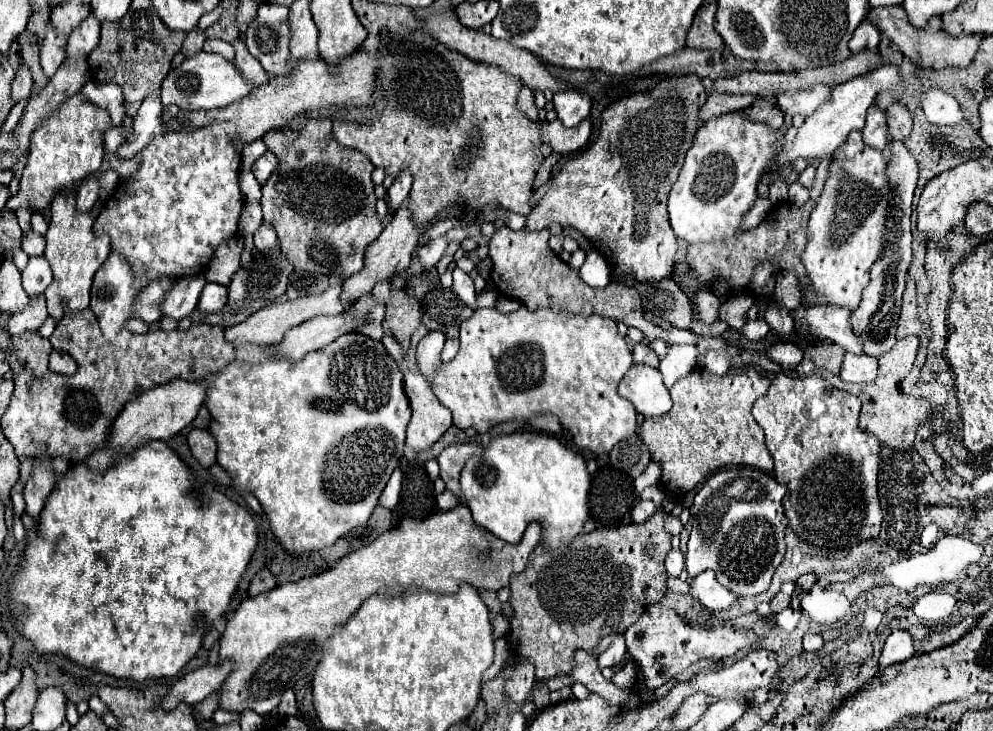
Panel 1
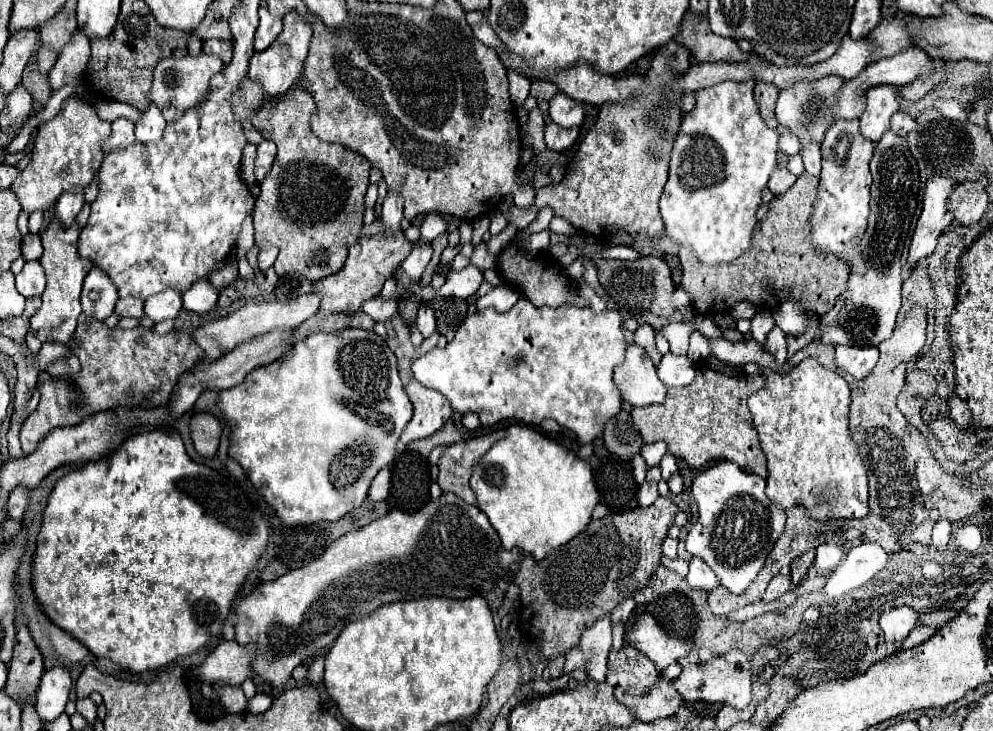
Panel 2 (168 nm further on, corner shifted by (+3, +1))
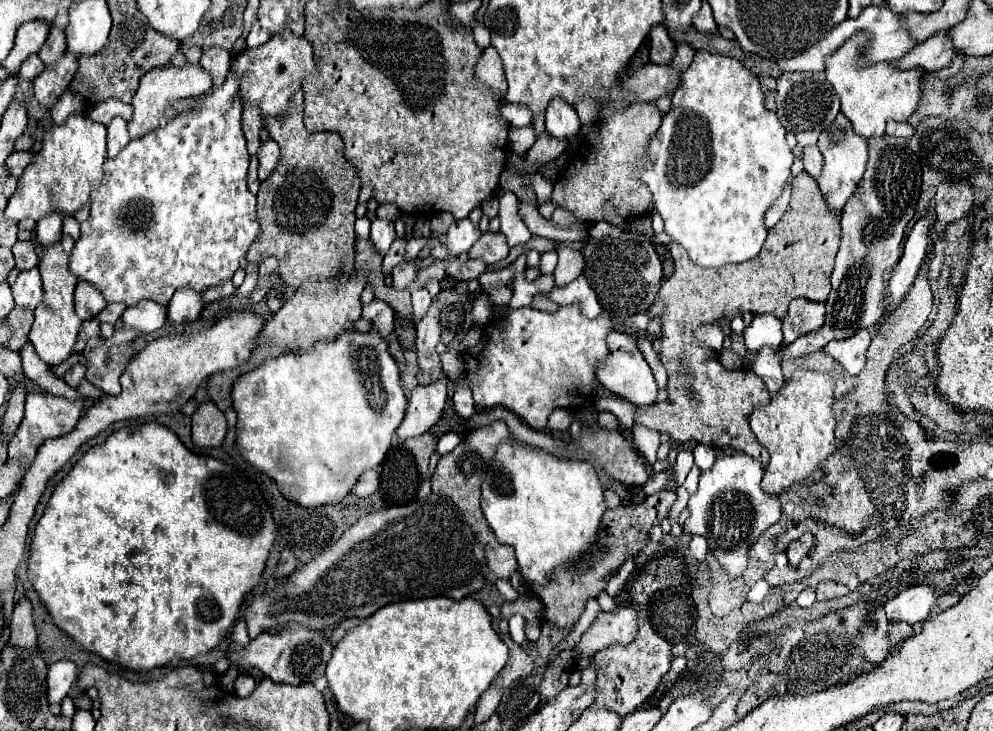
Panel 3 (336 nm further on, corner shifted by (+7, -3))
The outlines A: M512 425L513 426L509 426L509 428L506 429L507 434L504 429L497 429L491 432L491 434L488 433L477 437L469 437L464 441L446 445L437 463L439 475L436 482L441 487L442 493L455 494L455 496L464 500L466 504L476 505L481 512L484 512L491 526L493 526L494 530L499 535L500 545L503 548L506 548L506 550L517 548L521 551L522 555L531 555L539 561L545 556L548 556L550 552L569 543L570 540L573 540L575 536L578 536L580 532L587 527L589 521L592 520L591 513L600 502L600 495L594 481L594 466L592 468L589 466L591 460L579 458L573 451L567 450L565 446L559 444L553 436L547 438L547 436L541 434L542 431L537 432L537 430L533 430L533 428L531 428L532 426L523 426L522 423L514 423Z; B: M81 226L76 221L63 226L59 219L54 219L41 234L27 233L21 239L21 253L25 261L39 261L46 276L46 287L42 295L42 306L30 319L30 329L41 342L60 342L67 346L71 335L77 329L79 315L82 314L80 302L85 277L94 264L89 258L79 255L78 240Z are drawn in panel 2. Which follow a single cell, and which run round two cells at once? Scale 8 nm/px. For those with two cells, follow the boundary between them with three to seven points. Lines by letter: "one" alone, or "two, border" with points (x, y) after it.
A: two, border (505, 433), (471, 469), (469, 487), (474, 495), (476, 504)
B: two, border (40, 234), (42, 253), (37, 260)

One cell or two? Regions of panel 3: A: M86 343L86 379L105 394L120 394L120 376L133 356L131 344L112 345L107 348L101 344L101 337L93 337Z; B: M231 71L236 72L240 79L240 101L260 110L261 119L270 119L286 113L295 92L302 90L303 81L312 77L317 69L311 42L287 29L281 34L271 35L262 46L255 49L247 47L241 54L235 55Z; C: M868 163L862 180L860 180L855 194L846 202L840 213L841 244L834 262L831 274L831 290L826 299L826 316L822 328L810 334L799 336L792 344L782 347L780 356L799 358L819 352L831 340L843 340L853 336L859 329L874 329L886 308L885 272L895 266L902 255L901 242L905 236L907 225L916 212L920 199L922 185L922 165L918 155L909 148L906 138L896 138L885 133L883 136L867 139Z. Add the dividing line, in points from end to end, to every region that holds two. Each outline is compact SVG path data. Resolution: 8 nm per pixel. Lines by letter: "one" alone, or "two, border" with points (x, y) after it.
A: one
B: one
C: one

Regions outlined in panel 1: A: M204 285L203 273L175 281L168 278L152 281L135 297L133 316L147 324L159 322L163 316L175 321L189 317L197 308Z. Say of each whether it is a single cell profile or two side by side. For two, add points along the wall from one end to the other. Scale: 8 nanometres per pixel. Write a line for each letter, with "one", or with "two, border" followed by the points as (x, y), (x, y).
A: two, border (173, 281), (159, 302), (159, 309), (163, 315)

